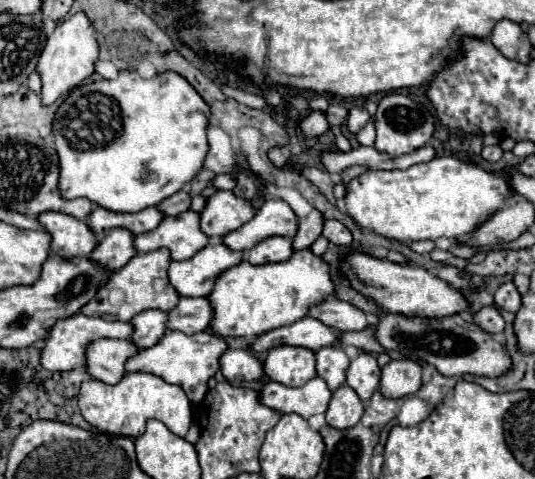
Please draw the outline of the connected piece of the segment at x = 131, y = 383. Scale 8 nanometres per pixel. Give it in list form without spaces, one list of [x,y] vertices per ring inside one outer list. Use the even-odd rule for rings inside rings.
[[[145,372],[127,374],[121,384],[105,384],[101,380],[87,380],[79,390],[79,410],[83,418],[101,432],[115,436],[137,438],[145,432],[145,422],[151,418],[161,420],[173,434],[185,436],[191,426],[191,402],[181,386],[167,384],[163,378]]]

